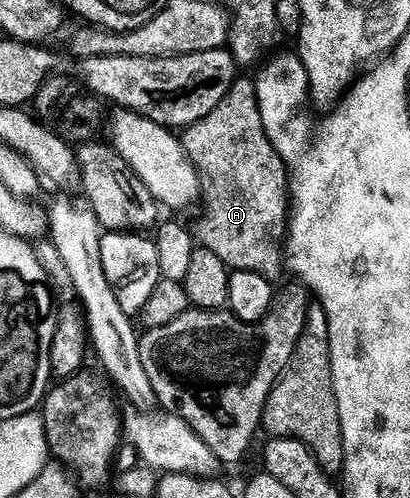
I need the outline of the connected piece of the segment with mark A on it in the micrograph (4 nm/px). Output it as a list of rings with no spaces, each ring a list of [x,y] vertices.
[[[240,77],[236,81],[235,87],[225,96],[225,100],[221,100],[221,104],[217,104],[217,108],[213,108],[213,112],[209,112],[209,116],[197,120],[197,124],[182,131],[181,141],[185,152],[190,156],[192,164],[195,165],[195,170],[199,174],[201,194],[205,202],[207,198],[208,226],[203,238],[201,234],[202,245],[217,256],[221,256],[221,260],[227,265],[228,270],[253,272],[257,276],[265,276],[265,280],[269,280],[273,284],[278,283],[278,278],[285,274],[285,243],[289,237],[289,175],[287,165],[281,160],[281,156],[275,151],[265,132],[265,124],[261,124],[261,108],[257,104],[257,88],[254,81],[250,77],[248,79]]]

